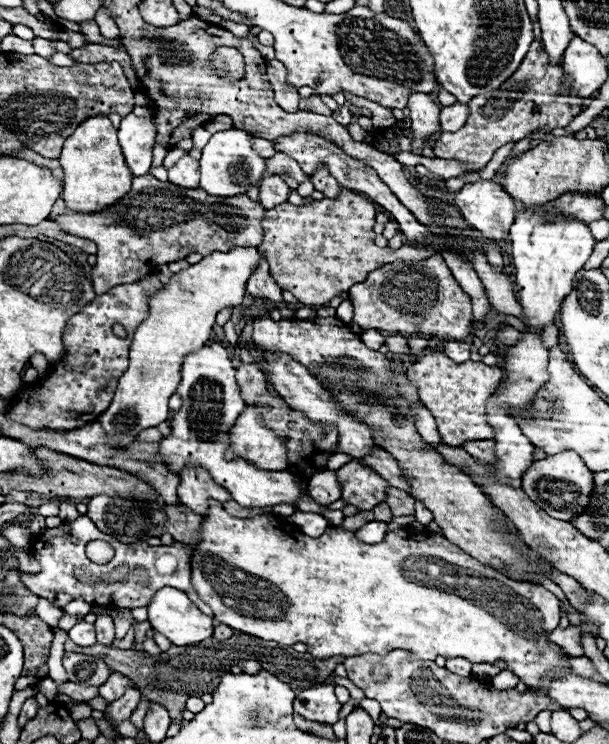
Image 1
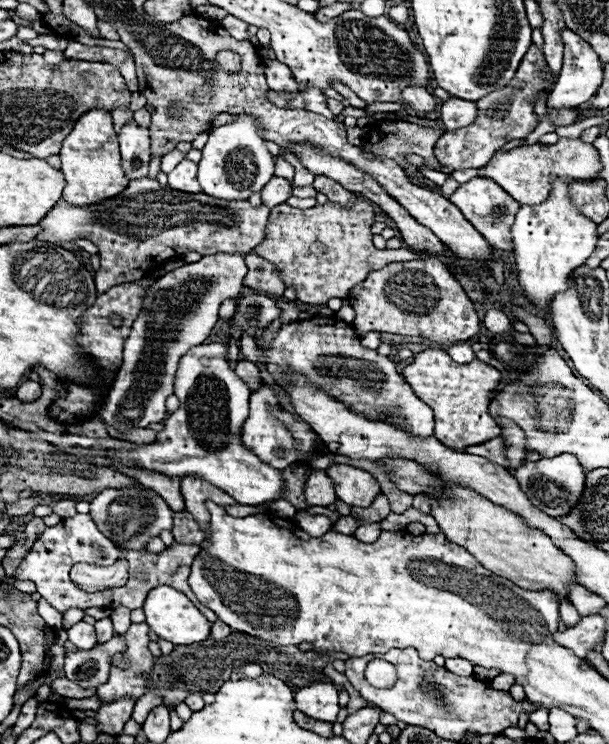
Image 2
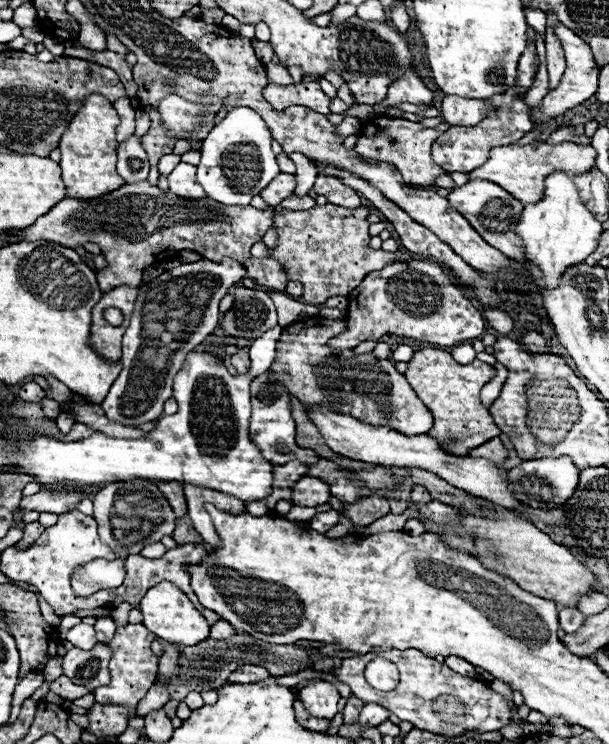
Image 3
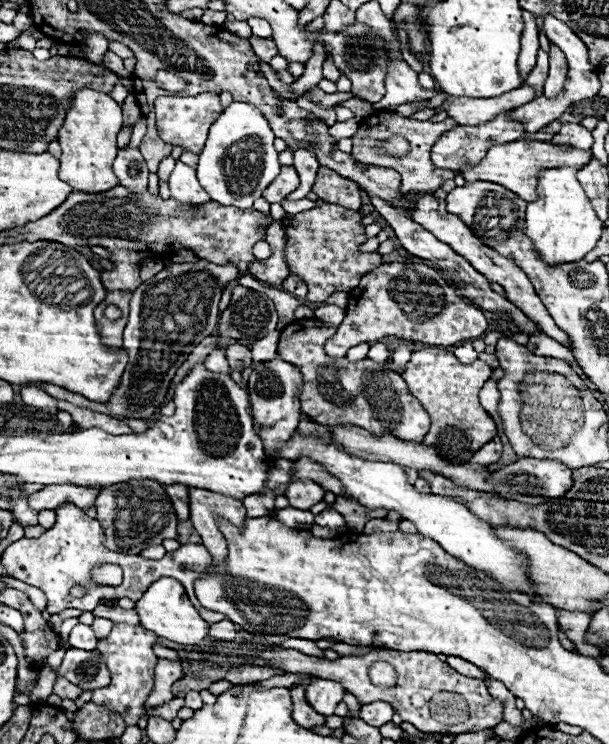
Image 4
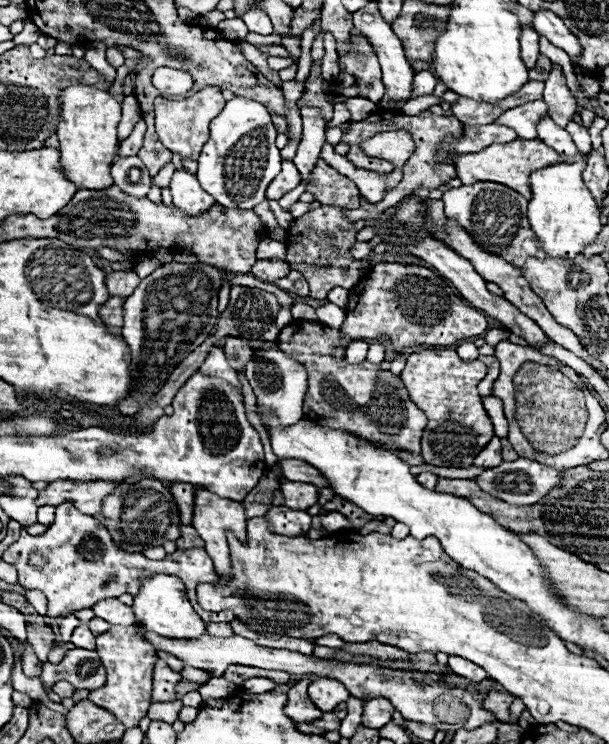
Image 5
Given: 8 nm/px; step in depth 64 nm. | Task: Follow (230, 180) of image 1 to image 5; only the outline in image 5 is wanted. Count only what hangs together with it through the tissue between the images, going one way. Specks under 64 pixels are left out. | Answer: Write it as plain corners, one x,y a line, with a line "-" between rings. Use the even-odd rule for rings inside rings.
232,98
210,122
210,140
198,158
198,182
226,208
252,210
266,200
270,180
280,172
280,150
274,144
276,128
264,104
250,98

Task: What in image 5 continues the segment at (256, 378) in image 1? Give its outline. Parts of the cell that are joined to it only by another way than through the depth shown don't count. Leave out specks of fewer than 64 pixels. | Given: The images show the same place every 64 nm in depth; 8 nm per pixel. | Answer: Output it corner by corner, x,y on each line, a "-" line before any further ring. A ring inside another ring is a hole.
228,336
224,342
224,352
226,358
230,362
230,366
234,370
242,370
246,360
252,356
252,348
244,338
236,338
236,336

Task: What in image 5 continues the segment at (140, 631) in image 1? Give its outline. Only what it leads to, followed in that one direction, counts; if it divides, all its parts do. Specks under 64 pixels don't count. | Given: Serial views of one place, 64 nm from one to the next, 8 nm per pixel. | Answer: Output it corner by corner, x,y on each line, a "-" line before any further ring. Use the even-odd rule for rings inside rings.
110,628
108,632
96,636
96,652
106,668
106,684
98,690
92,690
88,700
96,706
114,714
126,728
134,728
146,716
150,706
150,692
152,692
152,668
154,660
158,660
154,648
138,636
138,628

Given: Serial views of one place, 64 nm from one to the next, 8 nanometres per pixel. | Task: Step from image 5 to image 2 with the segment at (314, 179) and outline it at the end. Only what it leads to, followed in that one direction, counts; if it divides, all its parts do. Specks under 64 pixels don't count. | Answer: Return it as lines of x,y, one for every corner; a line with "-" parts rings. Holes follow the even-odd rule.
316,176
316,180
314,180
314,188
316,188
318,192
326,194
328,200
334,202
334,204
352,206
352,204
356,204
356,200
358,200
358,196
356,196
354,192
342,188
342,184
338,184
338,182
334,182
334,180
326,178
326,176

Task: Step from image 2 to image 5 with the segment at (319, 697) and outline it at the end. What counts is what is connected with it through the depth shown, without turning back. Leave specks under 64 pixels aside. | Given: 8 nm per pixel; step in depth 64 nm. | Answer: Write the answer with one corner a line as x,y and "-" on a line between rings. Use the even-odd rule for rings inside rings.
316,678
308,686
308,696
322,712
332,712
340,702
350,698
350,692
342,682
334,678

